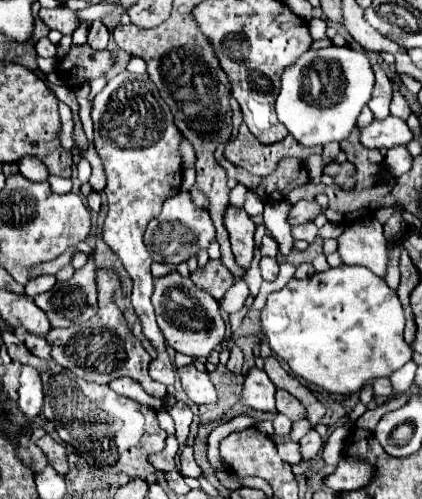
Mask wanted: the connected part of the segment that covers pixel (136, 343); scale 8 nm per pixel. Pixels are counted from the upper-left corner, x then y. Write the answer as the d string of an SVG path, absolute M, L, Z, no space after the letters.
M98 270L96 284L98 284L98 296L100 296L98 314L92 316L84 324L76 324L70 328L52 328L52 332L46 334L46 340L52 346L52 360L58 362L60 366L72 370L82 380L108 384L108 382L112 382L112 378L128 376L128 378L136 380L146 390L146 394L150 394L154 398L164 398L168 394L166 386L154 382L148 376L150 354L144 350L142 342L130 332L122 312L118 310L118 306L112 300L114 290L120 288L118 276L110 270Z

